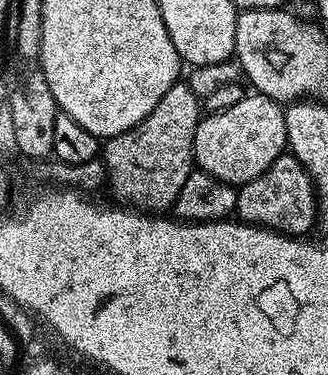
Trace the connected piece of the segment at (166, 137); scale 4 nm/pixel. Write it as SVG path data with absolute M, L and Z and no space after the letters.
M179 82L172 86L172 90L168 90L168 94L164 94L164 98L160 98L160 102L156 102L152 114L148 114L144 122L132 126L132 130L124 134L109 137L101 149L100 159L106 165L106 184L111 194L115 196L113 199L119 205L145 210L151 214L162 214L173 209L176 194L180 194L184 182L188 182L188 174L196 168L194 139L199 119L200 97L190 89L189 83Z

